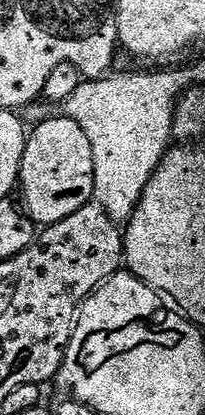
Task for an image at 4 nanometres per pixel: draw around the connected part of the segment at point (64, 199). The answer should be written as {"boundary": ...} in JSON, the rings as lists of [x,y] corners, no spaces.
{"boundary":[[[65,115],[47,116],[46,120],[39,121],[29,130],[24,159],[20,163],[18,185],[22,189],[22,201],[25,212],[35,226],[45,227],[60,223],[60,219],[68,219],[68,215],[76,215],[80,207],[94,201],[94,164],[92,163],[92,143],[88,143],[88,135],[72,119]]]}

